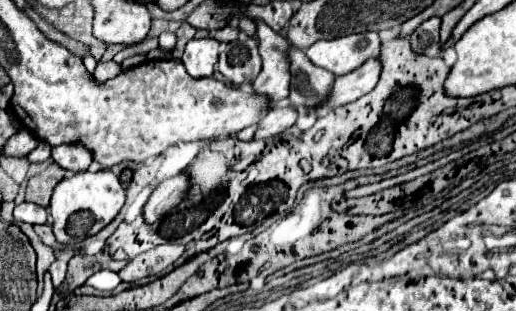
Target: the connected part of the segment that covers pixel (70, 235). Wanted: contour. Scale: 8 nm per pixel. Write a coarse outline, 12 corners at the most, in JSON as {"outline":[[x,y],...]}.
{"outline":[[111,170],[63,178],[49,204],[61,244],[103,230],[125,204]]}

